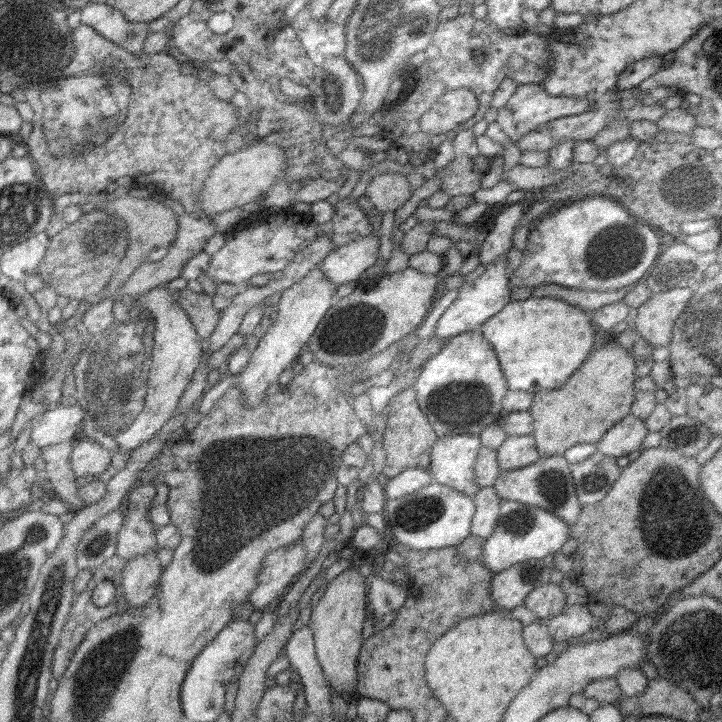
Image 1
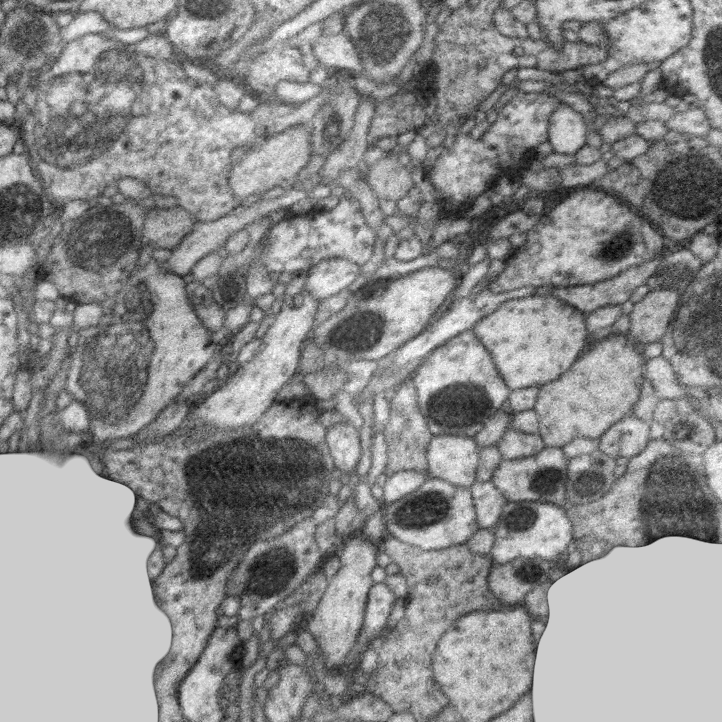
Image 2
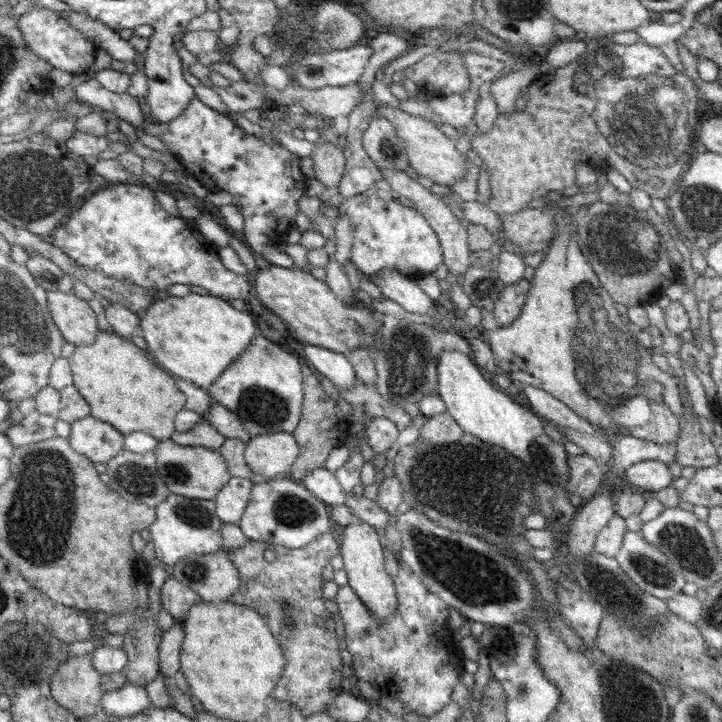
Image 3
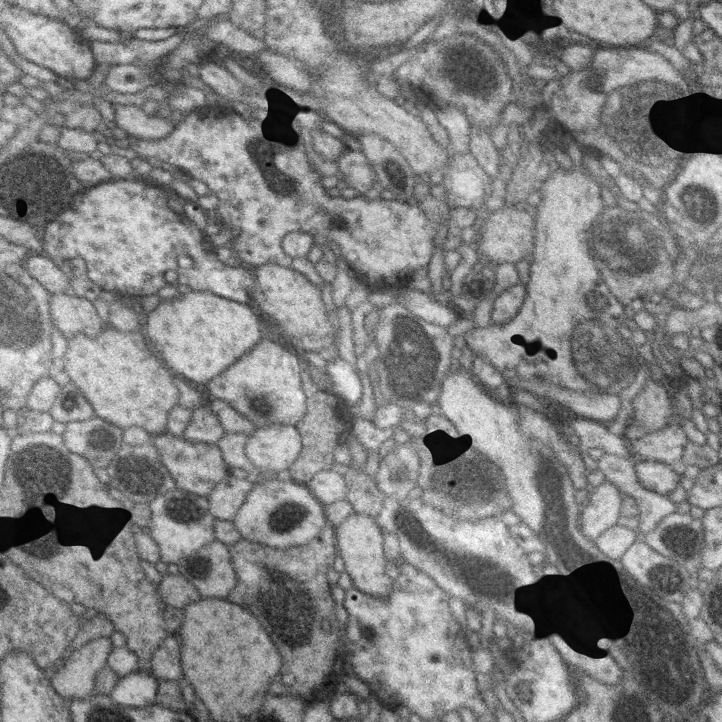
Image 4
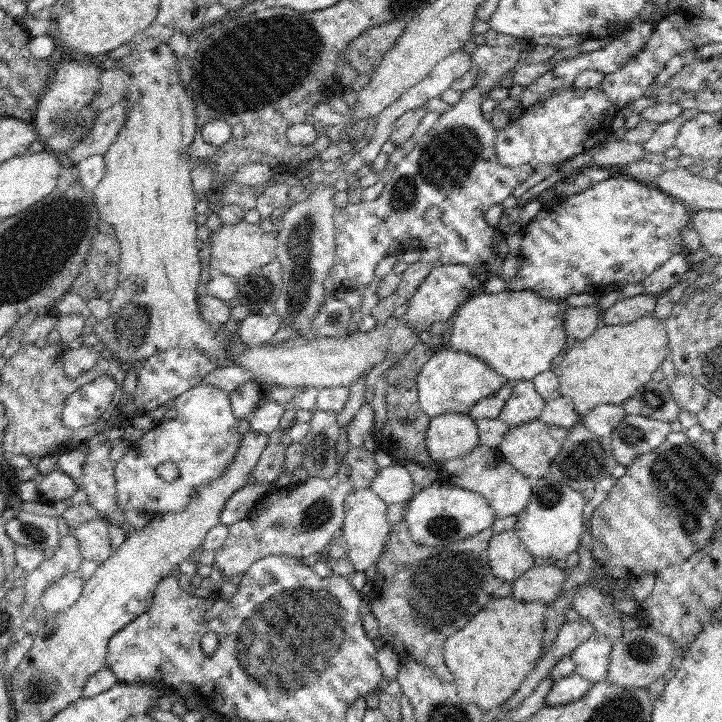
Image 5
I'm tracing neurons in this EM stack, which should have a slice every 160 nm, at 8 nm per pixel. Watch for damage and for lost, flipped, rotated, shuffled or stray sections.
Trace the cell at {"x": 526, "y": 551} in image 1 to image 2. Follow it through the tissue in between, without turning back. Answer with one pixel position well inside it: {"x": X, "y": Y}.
{"x": 524, "y": 530}

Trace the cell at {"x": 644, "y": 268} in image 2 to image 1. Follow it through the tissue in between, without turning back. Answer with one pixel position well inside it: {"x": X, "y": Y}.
{"x": 587, "y": 300}

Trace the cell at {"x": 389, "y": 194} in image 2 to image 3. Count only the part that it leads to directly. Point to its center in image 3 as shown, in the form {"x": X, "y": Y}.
{"x": 328, "y": 159}

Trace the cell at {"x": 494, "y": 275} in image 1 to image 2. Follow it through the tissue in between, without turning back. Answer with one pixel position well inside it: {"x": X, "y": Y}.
{"x": 465, "y": 313}

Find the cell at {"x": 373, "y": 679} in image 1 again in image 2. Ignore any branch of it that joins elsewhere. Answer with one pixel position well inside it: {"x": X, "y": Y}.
{"x": 441, "y": 585}

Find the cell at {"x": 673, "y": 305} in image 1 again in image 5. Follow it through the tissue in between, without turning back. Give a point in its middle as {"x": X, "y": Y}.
{"x": 626, "y": 310}

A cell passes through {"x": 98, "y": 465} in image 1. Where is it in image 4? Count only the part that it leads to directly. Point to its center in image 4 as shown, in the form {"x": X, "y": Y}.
{"x": 661, "y": 479}

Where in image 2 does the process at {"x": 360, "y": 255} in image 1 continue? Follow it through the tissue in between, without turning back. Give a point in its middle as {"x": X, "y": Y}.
{"x": 330, "y": 277}

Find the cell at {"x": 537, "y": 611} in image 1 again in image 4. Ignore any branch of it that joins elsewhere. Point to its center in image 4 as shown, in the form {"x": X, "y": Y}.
{"x": 175, "y": 590}

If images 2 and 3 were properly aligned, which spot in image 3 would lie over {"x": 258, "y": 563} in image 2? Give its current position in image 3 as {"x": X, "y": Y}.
{"x": 463, "y": 563}

